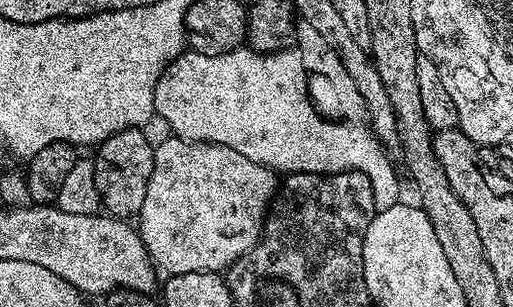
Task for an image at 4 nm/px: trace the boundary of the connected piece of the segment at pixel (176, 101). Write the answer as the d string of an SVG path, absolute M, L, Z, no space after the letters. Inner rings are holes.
M242 46L237 51L231 51L230 53L207 55L206 53L198 53L197 51L188 49L174 59L165 71L161 73L160 80L157 81L157 87L154 89L153 109L159 118L162 117L168 122L168 127L172 130L169 132L173 136L188 139L191 143L221 143L230 149L234 149L234 153L242 153L242 157L248 157L250 161L254 161L263 167L270 167L277 173L295 173L298 171L305 171L311 175L330 175L333 171L357 171L358 173L366 173L366 177L370 179L370 185L374 189L374 201L376 202L377 211L385 211L393 207L395 203L401 202L400 179L396 176L395 169L388 164L387 157L384 156L385 148L377 142L371 130L367 126L343 127L340 123L327 123L312 108L312 103L308 100L308 82L310 82L310 79L302 65L302 57L299 51L295 49L289 49L289 51L284 51L285 49L272 49L267 53L261 53L256 49L251 49L252 51L248 50L249 48L247 46Z

